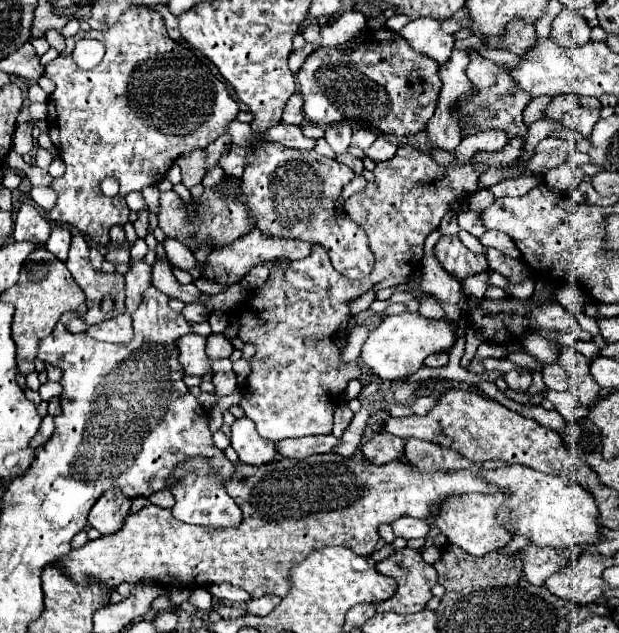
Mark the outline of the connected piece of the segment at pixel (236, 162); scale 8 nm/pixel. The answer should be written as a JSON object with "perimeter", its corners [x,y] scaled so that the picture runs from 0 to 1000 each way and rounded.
{"perimeter":[[[381,227],[372,231],[365,250],[355,250],[352,253],[352,262],[368,275],[368,278],[391,278],[394,272],[394,256],[397,256],[397,243],[401,243],[401,234],[384,234]]]}

